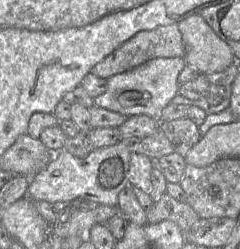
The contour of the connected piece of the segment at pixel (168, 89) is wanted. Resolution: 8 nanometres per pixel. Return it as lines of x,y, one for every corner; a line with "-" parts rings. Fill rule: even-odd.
158,57
126,72
115,74
107,79
106,91
93,99
94,105
127,117
141,114
159,120
161,111
178,94
178,76
186,65
184,58

